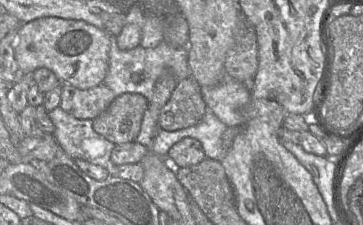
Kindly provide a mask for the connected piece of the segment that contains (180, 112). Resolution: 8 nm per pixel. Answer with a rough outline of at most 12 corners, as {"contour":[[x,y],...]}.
{"contour":[[193,76],[177,83],[162,108],[160,129],[198,124],[207,109]]}

